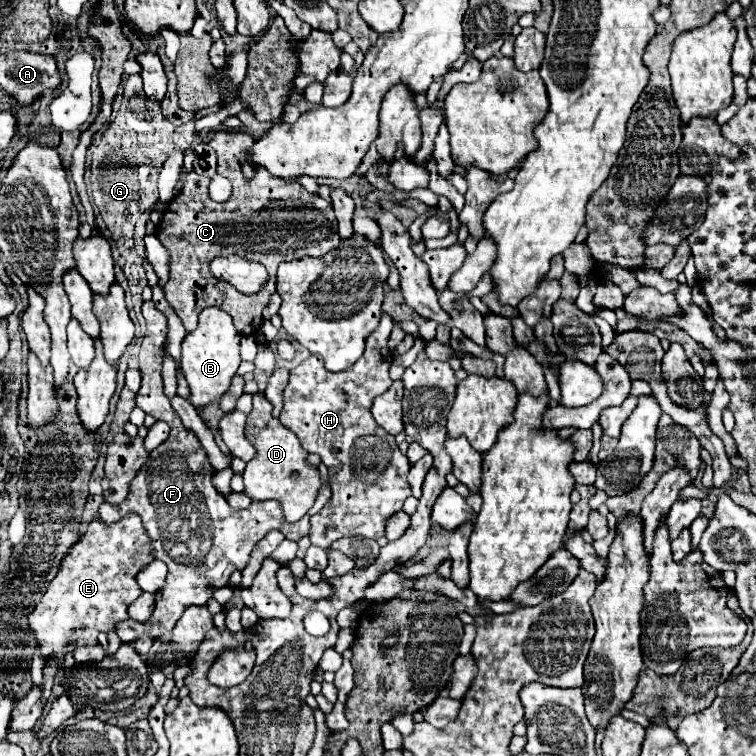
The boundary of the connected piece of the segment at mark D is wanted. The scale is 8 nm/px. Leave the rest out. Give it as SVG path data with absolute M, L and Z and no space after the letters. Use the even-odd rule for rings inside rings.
M256 393L254 395L254 409L248 413L246 427L244 427L246 439L256 447L256 457L246 463L246 469L242 473L244 493L250 499L276 499L282 505L286 521L292 523L308 513L322 483L320 483L320 477L314 475L314 473L318 473L318 469L308 467L304 463L308 453L302 449L298 437L290 429L286 429L276 417L272 417L270 411L272 411L270 403L260 393ZM294 471L300 473L298 481L290 479L290 475Z

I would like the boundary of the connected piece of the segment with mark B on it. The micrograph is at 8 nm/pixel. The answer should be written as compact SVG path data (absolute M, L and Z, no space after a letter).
M218 307L204 309L200 313L198 327L188 333L182 341L182 371L190 387L188 401L202 409L210 405L212 401L218 401L230 387L232 377L236 375L236 369L240 365L240 335L234 329L230 315Z

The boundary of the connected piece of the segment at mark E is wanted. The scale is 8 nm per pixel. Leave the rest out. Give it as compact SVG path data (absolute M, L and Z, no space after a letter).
M126 515L110 527L100 523L100 519L88 523L86 533L70 549L58 575L50 581L40 603L28 615L36 641L52 653L74 641L94 643L98 641L98 633L114 631L118 621L128 619L128 605L142 593L134 577L150 561L154 561L150 539L138 515Z

